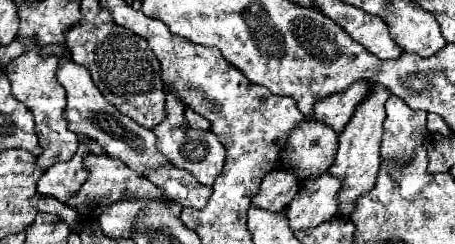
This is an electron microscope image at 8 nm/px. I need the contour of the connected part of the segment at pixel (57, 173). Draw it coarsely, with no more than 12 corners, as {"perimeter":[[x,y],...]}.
{"perimeter":[[80,144],[72,160],[50,166],[38,192],[62,202],[86,180]]}

